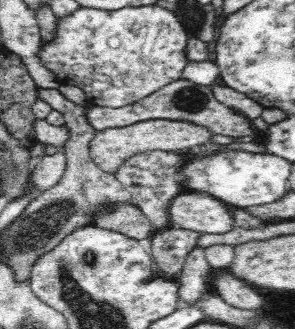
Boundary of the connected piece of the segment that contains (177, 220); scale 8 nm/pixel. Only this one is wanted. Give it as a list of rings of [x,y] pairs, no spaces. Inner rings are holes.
[[[185,191],[172,198],[169,219],[174,226],[198,231],[201,235],[227,233],[236,225],[224,202]]]

